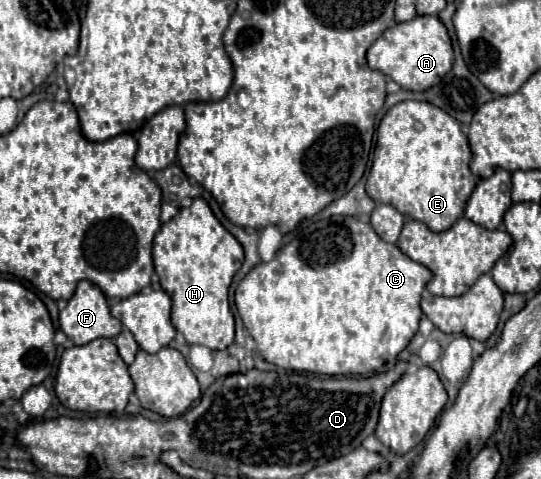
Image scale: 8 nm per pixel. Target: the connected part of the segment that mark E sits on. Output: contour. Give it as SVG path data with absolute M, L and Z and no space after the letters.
M401 101L379 123L367 195L375 203L393 205L401 215L425 223L431 231L445 231L463 217L465 203L477 185L469 161L469 141L457 119L427 101Z

